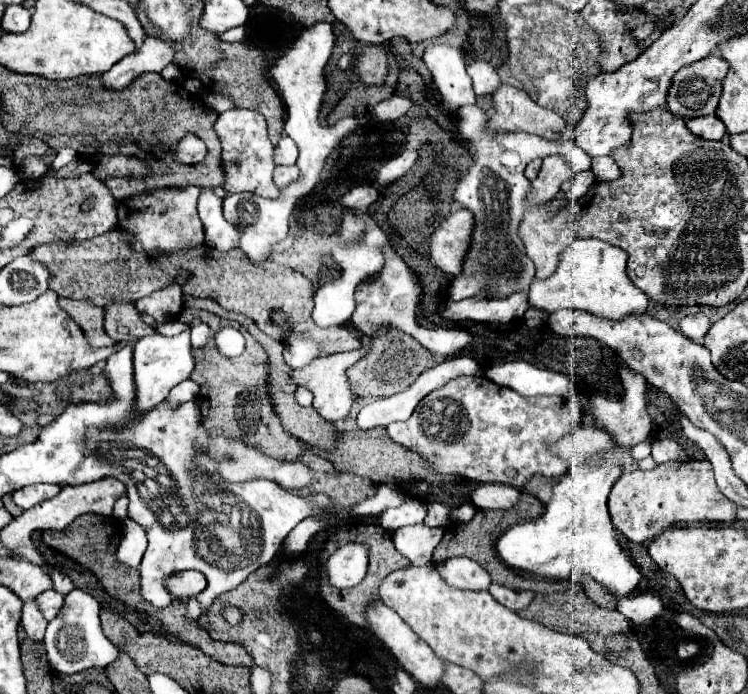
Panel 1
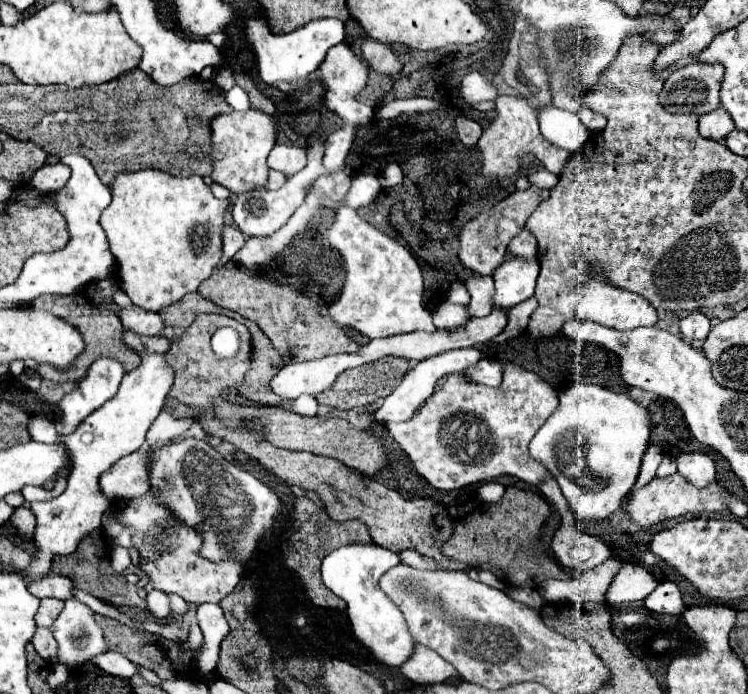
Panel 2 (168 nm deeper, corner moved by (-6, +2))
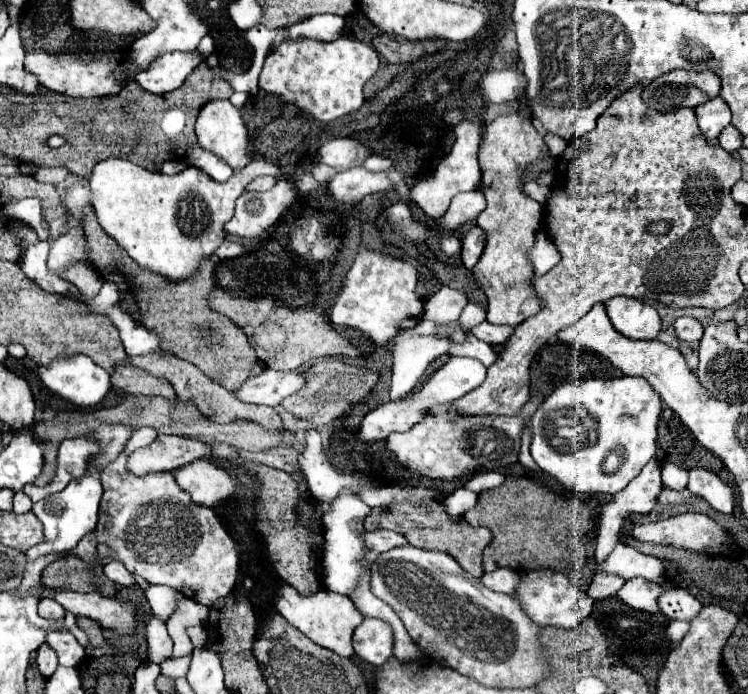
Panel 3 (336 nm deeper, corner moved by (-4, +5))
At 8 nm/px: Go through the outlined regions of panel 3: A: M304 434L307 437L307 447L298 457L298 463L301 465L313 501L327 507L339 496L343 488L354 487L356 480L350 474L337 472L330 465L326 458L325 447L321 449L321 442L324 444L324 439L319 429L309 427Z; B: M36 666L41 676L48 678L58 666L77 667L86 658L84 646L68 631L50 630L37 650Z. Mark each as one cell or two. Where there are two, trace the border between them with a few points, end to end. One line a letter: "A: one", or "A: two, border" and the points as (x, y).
A: one
B: two, border (44, 643), (55, 653), (58, 665)

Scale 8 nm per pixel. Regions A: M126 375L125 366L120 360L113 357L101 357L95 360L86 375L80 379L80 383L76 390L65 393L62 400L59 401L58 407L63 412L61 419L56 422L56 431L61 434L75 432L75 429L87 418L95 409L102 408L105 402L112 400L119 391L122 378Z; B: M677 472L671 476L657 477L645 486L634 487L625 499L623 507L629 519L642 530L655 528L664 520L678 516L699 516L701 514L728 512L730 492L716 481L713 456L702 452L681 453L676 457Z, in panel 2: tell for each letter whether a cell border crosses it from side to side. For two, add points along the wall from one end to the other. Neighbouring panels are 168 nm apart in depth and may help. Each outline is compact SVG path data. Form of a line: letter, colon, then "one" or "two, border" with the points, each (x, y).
A: one
B: two, border (677, 471), (698, 487), (715, 481)

